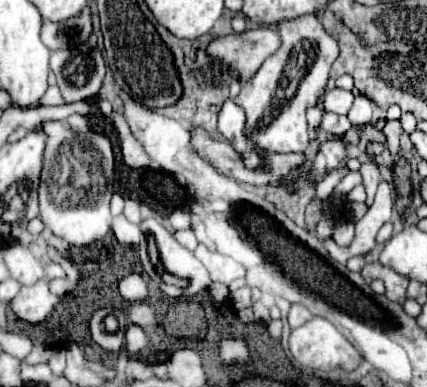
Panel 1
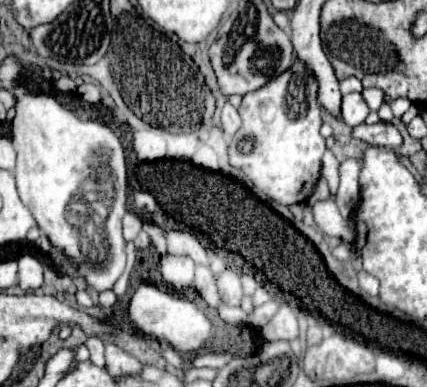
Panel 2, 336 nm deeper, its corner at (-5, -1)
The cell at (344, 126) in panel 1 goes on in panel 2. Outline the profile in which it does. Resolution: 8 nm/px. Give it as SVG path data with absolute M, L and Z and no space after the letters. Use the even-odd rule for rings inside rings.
M378 122L374 126L358 124L352 128L352 136L370 146L384 146L384 148L394 148L394 150L402 144L400 132L390 122Z

